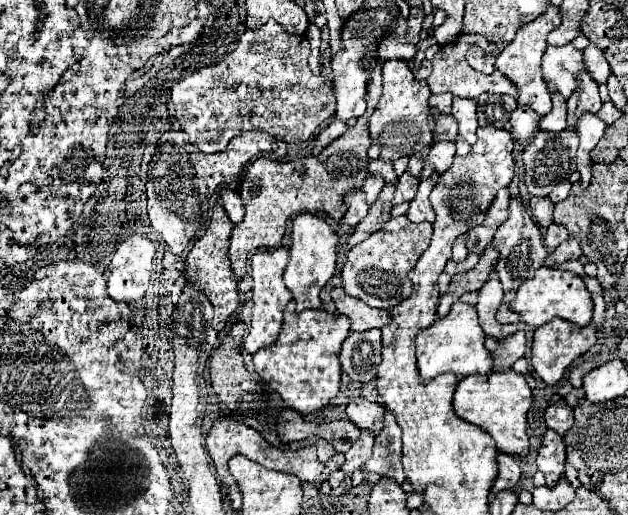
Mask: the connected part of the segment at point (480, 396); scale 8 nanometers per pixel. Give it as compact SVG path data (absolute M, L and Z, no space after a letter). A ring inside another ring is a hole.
M514 370L472 374L456 384L454 392L454 412L458 418L476 424L486 430L496 448L506 454L528 454L528 434L526 434L526 412L532 404L532 390L522 374Z

